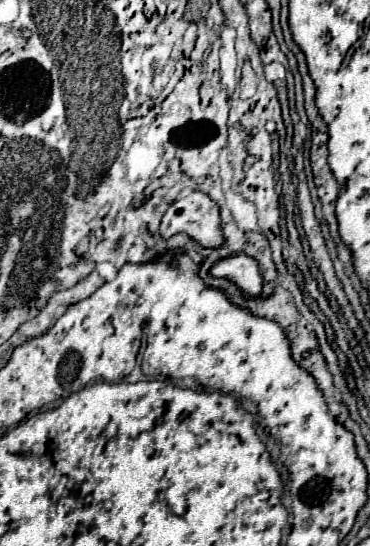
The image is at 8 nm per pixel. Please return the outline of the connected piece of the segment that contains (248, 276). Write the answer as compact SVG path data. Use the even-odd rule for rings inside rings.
M236 253L230 257L218 259L210 267L210 275L230 279L234 285L238 285L238 289L244 293L244 297L260 295L262 273L258 271L258 265L254 263L254 259L248 257L246 253Z

